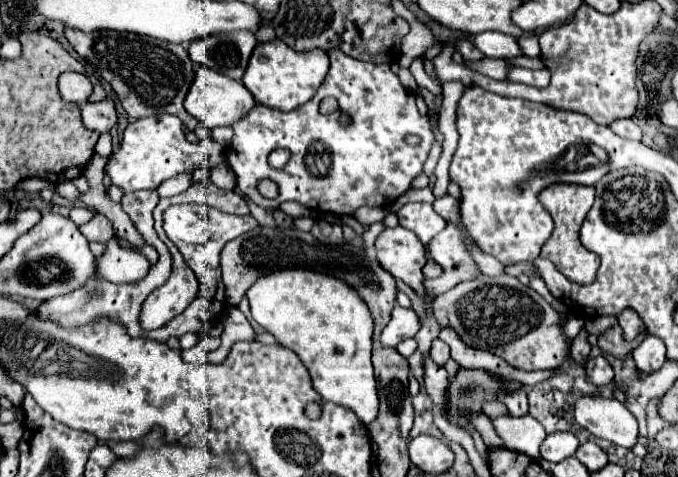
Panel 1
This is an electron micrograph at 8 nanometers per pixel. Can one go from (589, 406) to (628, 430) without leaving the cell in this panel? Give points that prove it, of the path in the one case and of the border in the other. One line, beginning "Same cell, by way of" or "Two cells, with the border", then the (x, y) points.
Same cell, by way of (610, 413)

